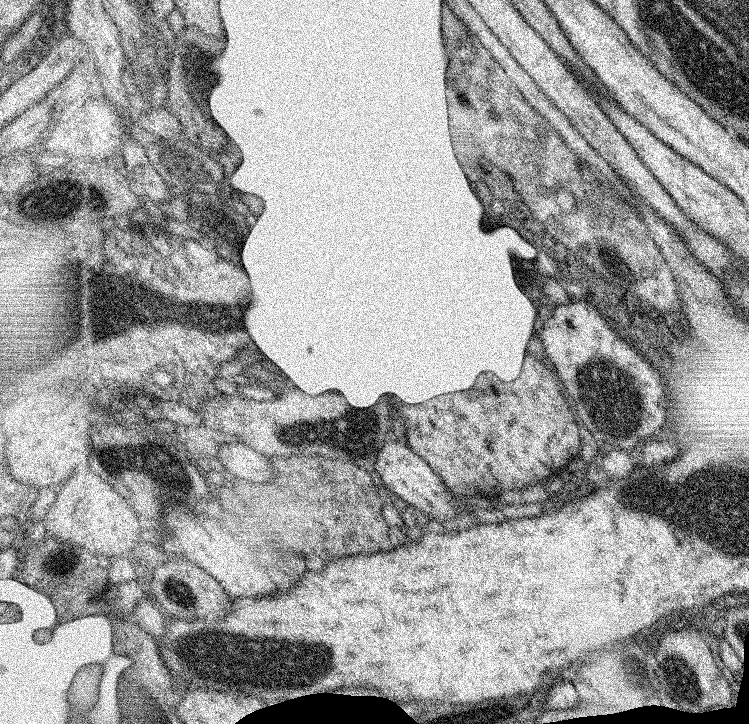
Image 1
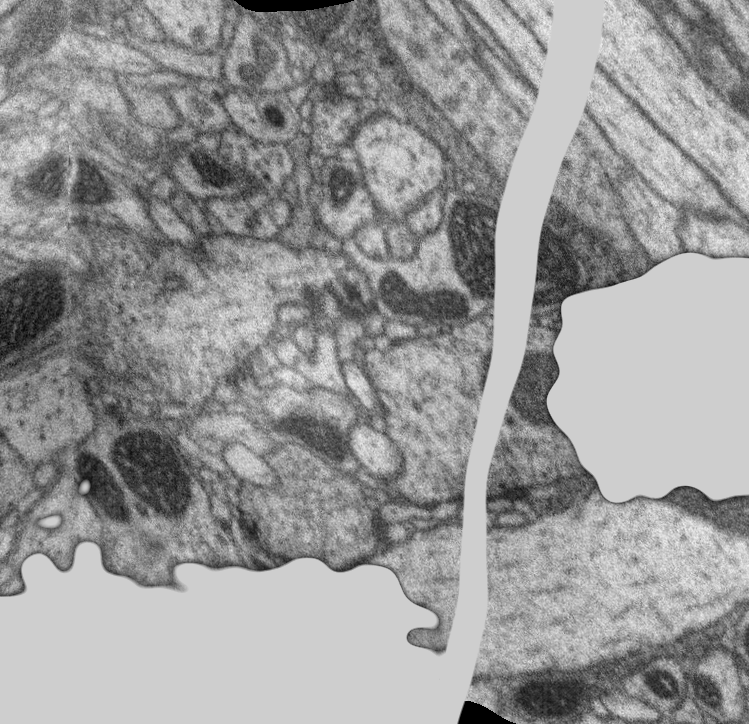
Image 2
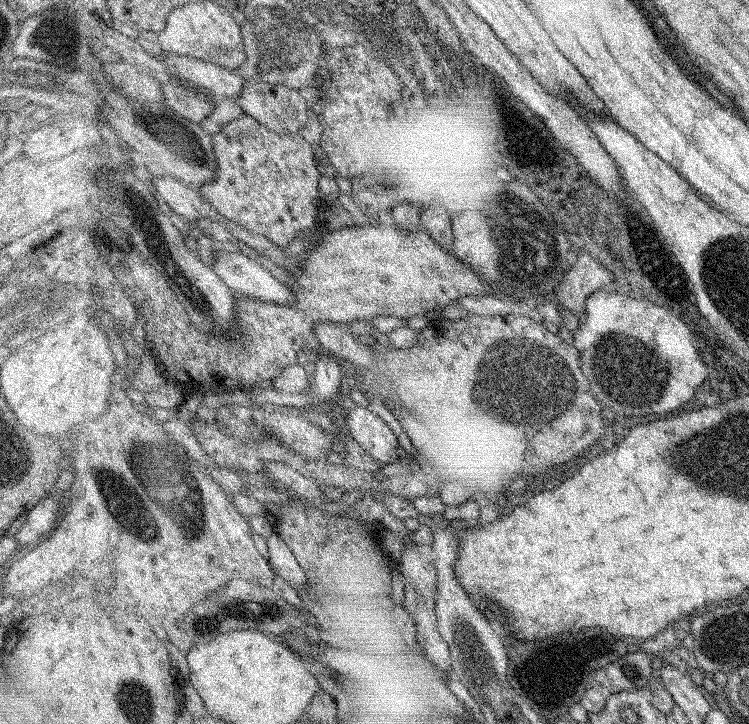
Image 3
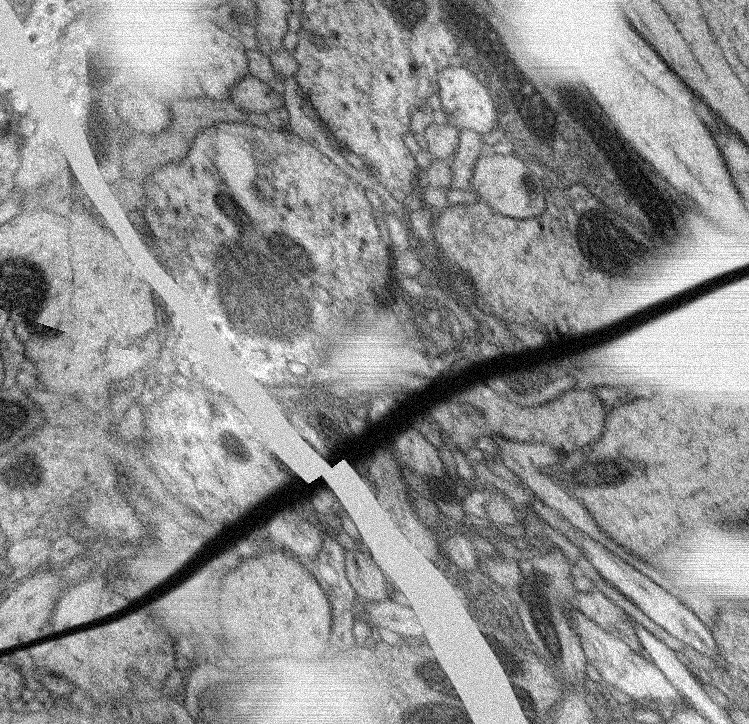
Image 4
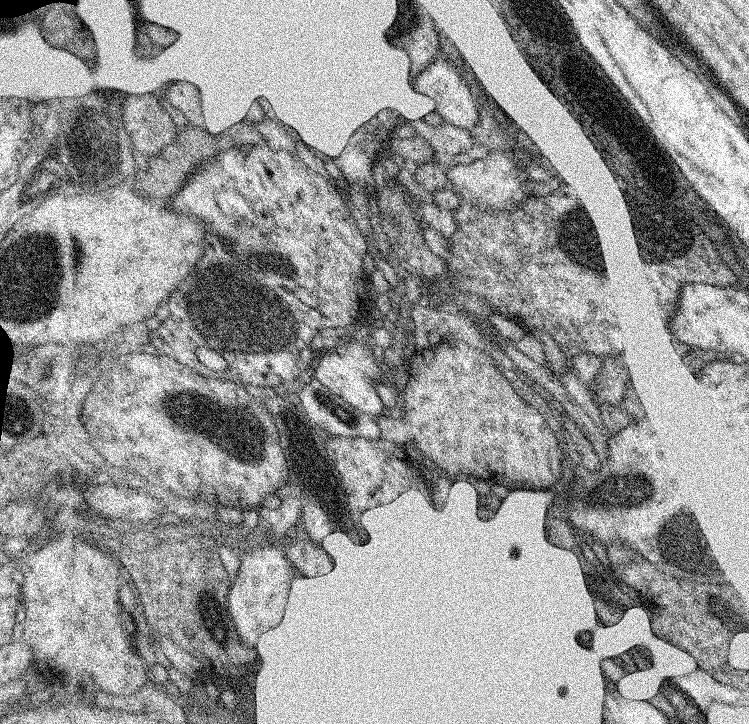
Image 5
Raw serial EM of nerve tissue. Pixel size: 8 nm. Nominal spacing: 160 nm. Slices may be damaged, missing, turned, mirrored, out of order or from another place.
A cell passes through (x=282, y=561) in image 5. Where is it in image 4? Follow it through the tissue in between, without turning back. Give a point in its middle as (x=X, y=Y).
(x=278, y=606)

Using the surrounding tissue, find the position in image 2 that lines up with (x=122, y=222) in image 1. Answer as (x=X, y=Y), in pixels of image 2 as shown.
(x=104, y=218)

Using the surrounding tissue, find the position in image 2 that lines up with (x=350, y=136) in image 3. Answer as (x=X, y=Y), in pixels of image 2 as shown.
(x=329, y=132)

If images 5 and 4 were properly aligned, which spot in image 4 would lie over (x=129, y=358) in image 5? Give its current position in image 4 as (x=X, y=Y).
(x=161, y=375)

